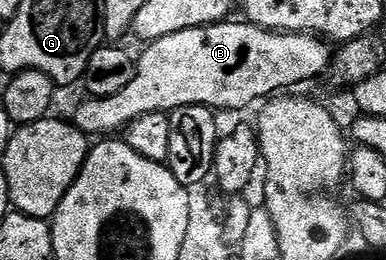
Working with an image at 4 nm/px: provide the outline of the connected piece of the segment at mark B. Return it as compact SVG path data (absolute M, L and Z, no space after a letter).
M247 20L232 21L186 28L147 43L144 55L135 59L136 74L130 84L105 98L89 97L77 108L74 125L89 136L104 136L107 130L123 131L146 112L171 112L186 105L247 111L259 98L271 99L287 91L287 86L329 73L334 50L323 37L266 30Z

